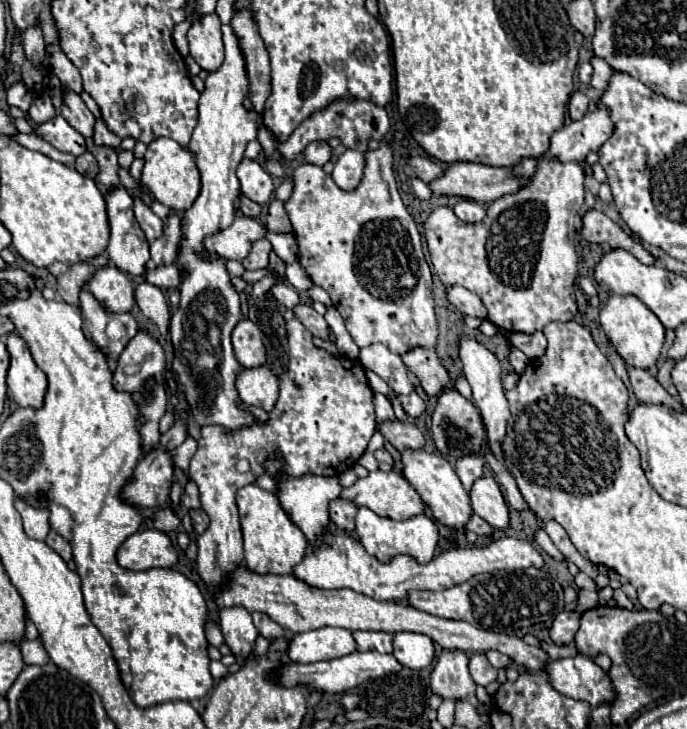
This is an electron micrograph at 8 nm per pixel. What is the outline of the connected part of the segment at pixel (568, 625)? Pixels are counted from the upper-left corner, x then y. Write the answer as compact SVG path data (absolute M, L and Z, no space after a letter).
M564 610L560 612L550 628L550 638L554 644L562 646L562 644L570 644L578 632L580 626L580 614L574 610Z

